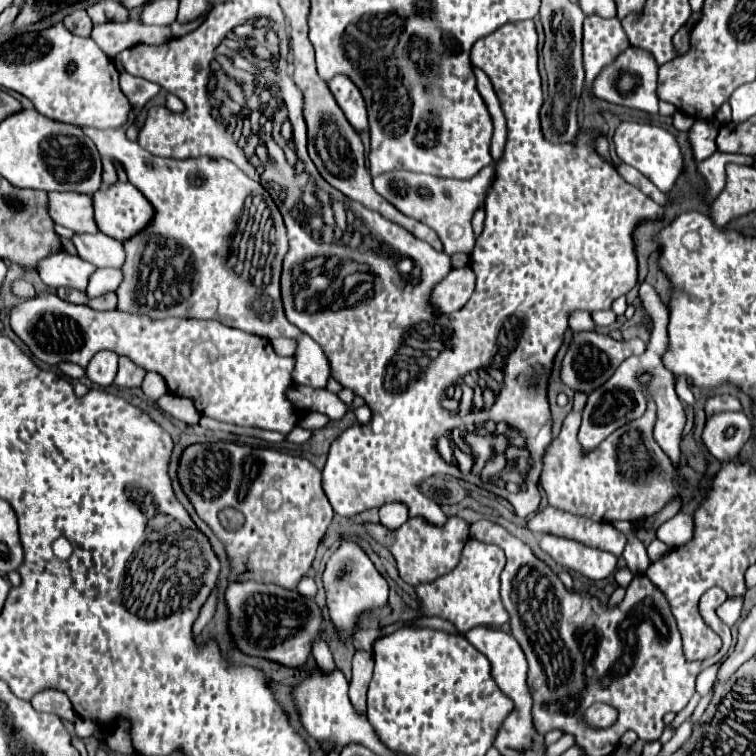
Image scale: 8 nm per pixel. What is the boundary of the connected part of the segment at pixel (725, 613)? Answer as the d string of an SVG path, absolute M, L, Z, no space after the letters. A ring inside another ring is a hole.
M735 598L735 600L725 600L719 608L717 608L717 616L727 624L733 626L739 620L741 614L741 606L743 606L743 598Z

